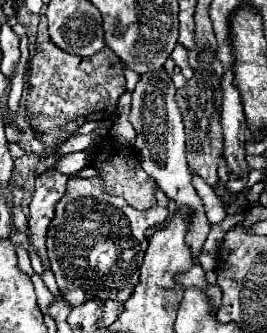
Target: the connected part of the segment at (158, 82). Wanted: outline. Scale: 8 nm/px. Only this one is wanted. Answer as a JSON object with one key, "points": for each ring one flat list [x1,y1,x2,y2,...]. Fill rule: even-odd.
{"points":[[161,67,159,73,145,73,141,75,135,91,133,91,133,105,131,105,131,113,129,113,129,121,137,131,137,141,135,141,135,149,137,149,137,157,141,161,141,167,147,175,151,175,155,179,155,183,165,191,167,197,175,199,177,207,181,205,189,205,195,213,191,219,191,231,187,237,187,243,193,251,193,257,199,255,203,241,211,229,207,217,205,217,205,209,203,203,197,195,197,191,191,185,191,173,187,167,187,149,185,149,185,127,183,127,183,119,181,119,181,111,177,107,177,99,175,99,175,85,169,73,165,73,165,69]]}

